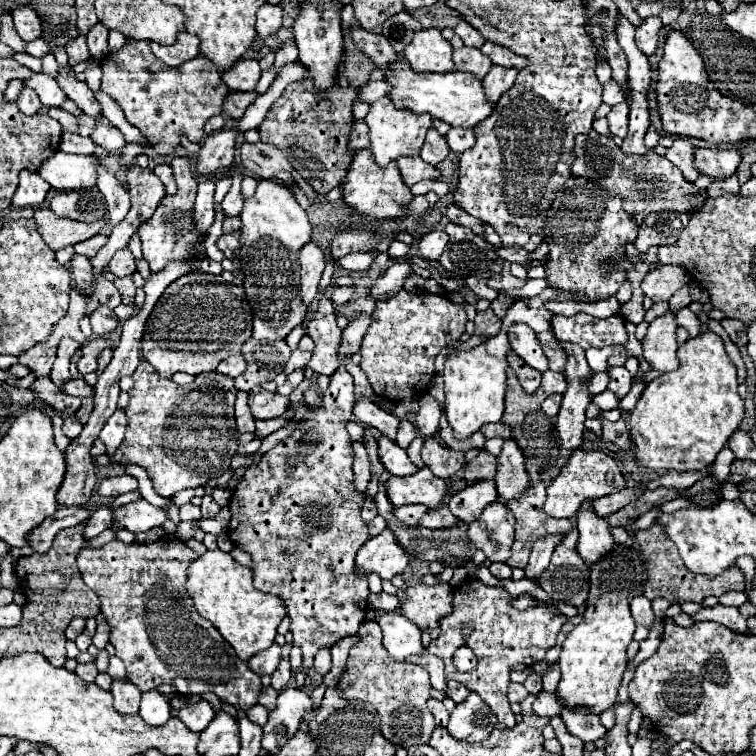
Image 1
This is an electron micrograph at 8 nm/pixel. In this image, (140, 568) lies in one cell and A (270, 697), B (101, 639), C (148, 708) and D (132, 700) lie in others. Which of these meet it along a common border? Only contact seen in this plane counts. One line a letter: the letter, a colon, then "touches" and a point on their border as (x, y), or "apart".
A: touches (258, 695)
B: touches (107, 623)
C: touches (149, 690)
D: touches (135, 685)

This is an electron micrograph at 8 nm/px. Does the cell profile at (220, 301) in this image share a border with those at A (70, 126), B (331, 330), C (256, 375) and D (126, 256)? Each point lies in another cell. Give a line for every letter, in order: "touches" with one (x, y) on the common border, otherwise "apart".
A: apart
B: apart
C: touches (243, 345)
D: apart

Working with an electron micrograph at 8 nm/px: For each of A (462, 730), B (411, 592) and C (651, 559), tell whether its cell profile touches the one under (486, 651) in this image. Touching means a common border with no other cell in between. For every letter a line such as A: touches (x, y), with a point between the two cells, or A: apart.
A: touches (486, 704)
B: touches (445, 616)
C: apart

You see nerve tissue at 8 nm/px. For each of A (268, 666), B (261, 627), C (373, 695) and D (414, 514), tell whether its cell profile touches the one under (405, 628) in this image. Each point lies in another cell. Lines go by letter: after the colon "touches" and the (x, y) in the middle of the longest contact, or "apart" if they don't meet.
A: apart
B: apart
C: touches (384, 645)
D: apart

